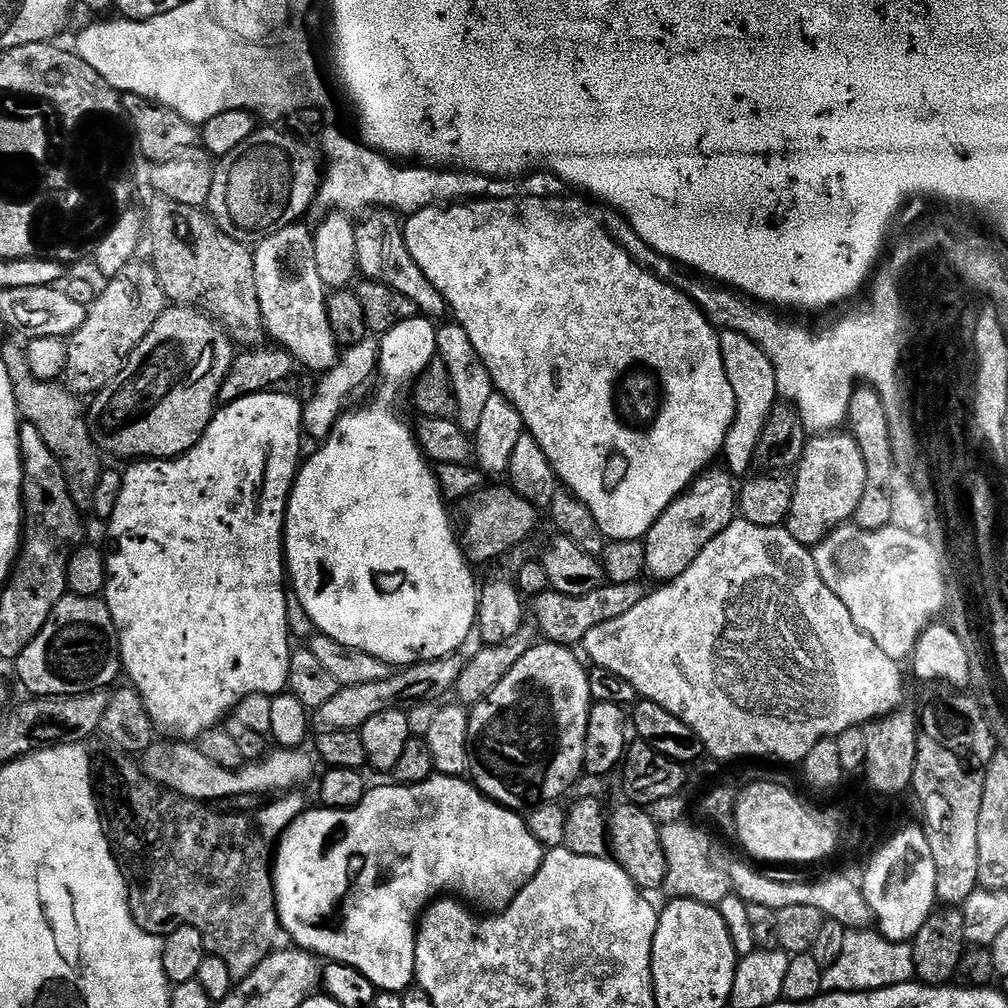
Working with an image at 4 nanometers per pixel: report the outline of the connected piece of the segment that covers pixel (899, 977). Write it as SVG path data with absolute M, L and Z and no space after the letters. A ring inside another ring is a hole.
M849 928L838 962L824 970L824 992L873 992L909 983L915 975L911 943L898 944L868 928Z

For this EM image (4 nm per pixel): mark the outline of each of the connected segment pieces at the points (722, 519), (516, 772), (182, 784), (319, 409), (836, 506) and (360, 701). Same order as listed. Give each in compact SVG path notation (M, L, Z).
M713 466L701 472L696 477L696 481L674 503L666 506L658 522L650 526L650 530L643 538L646 550L646 572L649 577L652 575L654 579L660 580L656 582L676 580L683 572L690 570L690 562L694 562L694 558L698 558L698 554L702 554L702 550L706 550L706 546L710 546L710 542L714 542L714 538L718 538L722 530L731 526L738 516L738 488L732 483L734 483L734 477L731 472L723 467Z
M547 642L533 643L532 649L526 654L522 654L522 658L518 658L518 666L514 666L514 670L510 670L510 674L506 674L506 678L502 678L502 682L498 682L498 687L494 690L494 694L490 694L490 698L478 702L471 709L468 718L468 767L470 769L470 776L476 787L484 795L495 800L497 804L502 804L504 807L513 810L520 810L525 806L559 801L561 798L564 798L560 796L566 795L568 787L579 776L582 776L584 772L586 722L588 721L588 715L594 701L590 694L590 682L588 681L589 669L587 667L583 668L580 665L581 657L579 655L576 657L572 652L575 651L571 647L562 644L549 644Z
M157 742L151 744L147 752L142 756L142 767L145 774L154 782L158 782L163 788L174 790L178 794L182 794L191 800L199 800L201 802L220 802L216 800L228 800L240 795L252 795L259 797L260 792L288 792L298 788L298 785L308 781L314 772L315 759L311 753L303 749L275 749L271 751L262 760L255 762L245 762L239 768L223 768L218 766L218 762L210 762L210 758L206 758L206 754L200 752L199 747L192 742L172 742L176 744L163 744Z
M369 336L358 344L349 345L340 355L336 364L328 372L323 373L316 390L309 400L303 405L303 418L301 427L308 435L316 440L301 439L300 451L305 457L312 456L318 447L317 442L323 442L331 436L334 425L343 415L346 398L362 384L366 383L371 376L377 373L380 358L380 342L377 337Z
M844 430L813 435L794 475L787 530L799 544L821 544L834 529L855 517L858 502L862 502L866 490L866 462L862 459L862 450L855 438Z
M460 654L443 656L437 660L423 660L421 664L409 664L382 682L362 682L359 686L340 688L330 702L326 702L314 712L314 728L317 733L334 730L357 731L374 714L382 714L382 710L399 708L407 710L416 704L440 702L444 695L451 693L458 682L458 674L462 674L465 657Z

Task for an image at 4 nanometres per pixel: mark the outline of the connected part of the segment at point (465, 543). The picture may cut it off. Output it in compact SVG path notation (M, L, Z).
M511 486L503 487L481 488L459 505L460 513L455 513L460 549L464 551L464 559L473 565L499 561L512 547L529 539L536 528L537 508L526 502L526 498L519 496Z

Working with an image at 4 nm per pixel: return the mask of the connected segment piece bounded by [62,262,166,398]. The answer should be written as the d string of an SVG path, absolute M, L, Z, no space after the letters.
M140 263L129 264L126 270L111 277L105 283L108 284L105 288L99 289L96 300L88 308L88 316L82 322L82 326L78 326L78 330L73 336L67 337L68 353L66 354L66 370L62 377L62 383L75 396L95 397L96 393L101 392L114 378L118 378L118 374L122 374L130 354L134 354L134 350L140 345L142 338L146 338L146 334L150 334L154 322L158 322L158 318L164 313L166 299L163 288L159 285L158 274L151 263Z

